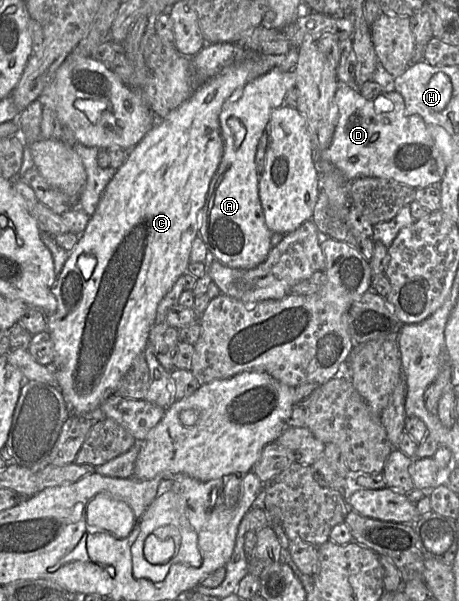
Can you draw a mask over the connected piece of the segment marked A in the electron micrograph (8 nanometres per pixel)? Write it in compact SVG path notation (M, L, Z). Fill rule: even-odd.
M272 69L246 83L237 100L227 100L219 114L223 154L206 194L200 212L198 237L206 244L213 258L236 269L251 269L267 258L272 233L264 218L258 195L260 174L255 164L258 142L274 109L284 104L286 93L295 87L294 70Z

